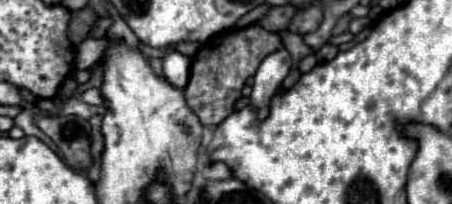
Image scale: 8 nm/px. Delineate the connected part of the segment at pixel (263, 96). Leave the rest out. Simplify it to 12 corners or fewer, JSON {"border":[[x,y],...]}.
{"border":[[286,48],[268,54],[256,76],[250,102],[266,118],[268,102],[292,68]]}

